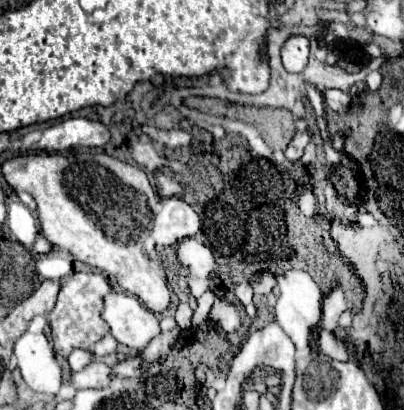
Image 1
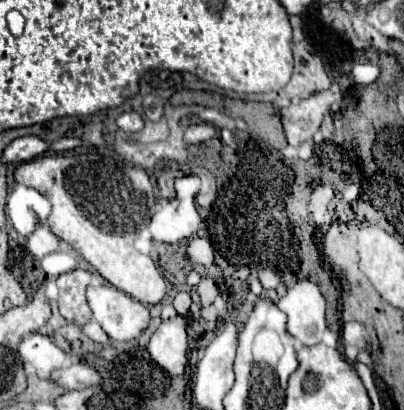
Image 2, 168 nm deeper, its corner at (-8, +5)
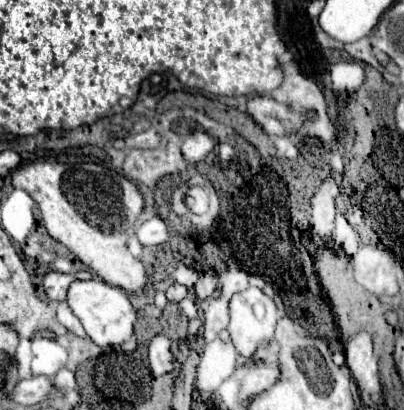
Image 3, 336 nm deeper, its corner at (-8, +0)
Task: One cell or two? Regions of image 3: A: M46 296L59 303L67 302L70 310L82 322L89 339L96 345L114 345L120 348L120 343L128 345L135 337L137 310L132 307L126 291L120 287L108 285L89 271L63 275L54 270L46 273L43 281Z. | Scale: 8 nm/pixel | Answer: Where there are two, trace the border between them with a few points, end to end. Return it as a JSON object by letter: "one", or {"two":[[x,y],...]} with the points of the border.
{"A":{"two":[[93,277],[85,280],[76,279],[67,288],[67,301]]}}

